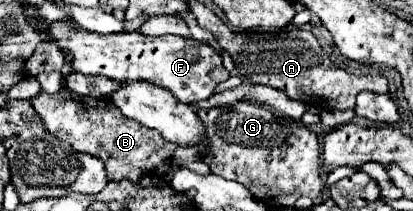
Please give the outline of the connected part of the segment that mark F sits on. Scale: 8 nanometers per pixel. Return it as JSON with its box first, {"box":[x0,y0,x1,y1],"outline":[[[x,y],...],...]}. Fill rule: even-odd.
{"box":[51,22,229,104],"outline":[[[55,22],[55,26],[51,26],[51,34],[65,52],[73,54],[75,72],[89,74],[89,76],[97,74],[119,82],[125,80],[155,82],[157,86],[173,92],[173,96],[185,104],[195,104],[209,98],[215,86],[229,78],[229,72],[221,64],[221,56],[213,48],[191,38],[179,38],[179,36],[151,38],[151,36],[143,36],[141,32],[103,36],[103,34],[91,34],[87,30],[71,28],[65,22]]]}

